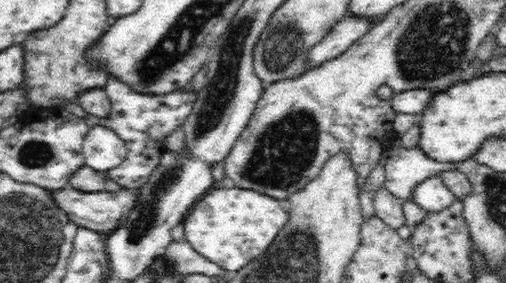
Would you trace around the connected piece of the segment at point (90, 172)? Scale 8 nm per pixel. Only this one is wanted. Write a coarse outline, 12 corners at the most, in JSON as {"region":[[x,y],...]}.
{"region":[[81,165],[69,175],[69,187],[83,193],[123,189],[108,176]]}

